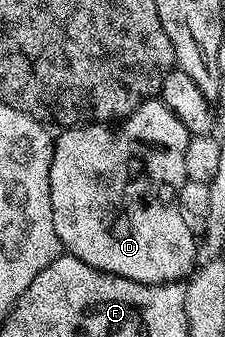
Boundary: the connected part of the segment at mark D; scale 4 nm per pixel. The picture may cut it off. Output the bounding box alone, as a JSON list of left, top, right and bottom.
[50,97,198,284]

